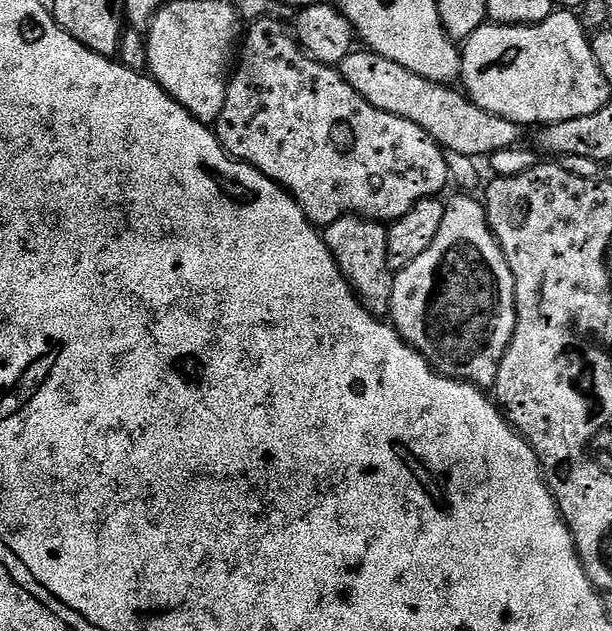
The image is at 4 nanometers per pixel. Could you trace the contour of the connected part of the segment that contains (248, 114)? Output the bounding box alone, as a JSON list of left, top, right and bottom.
[215,16,451,227]

